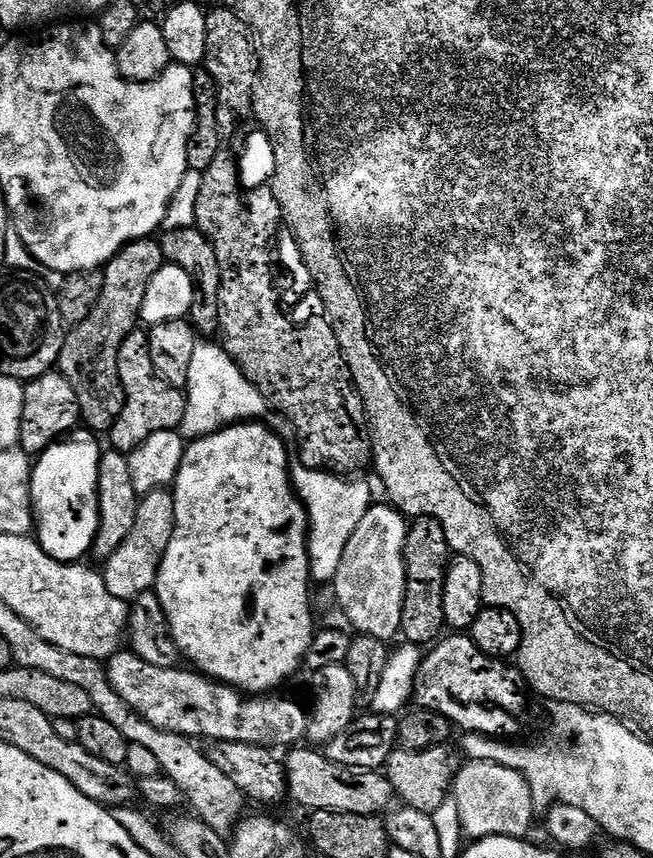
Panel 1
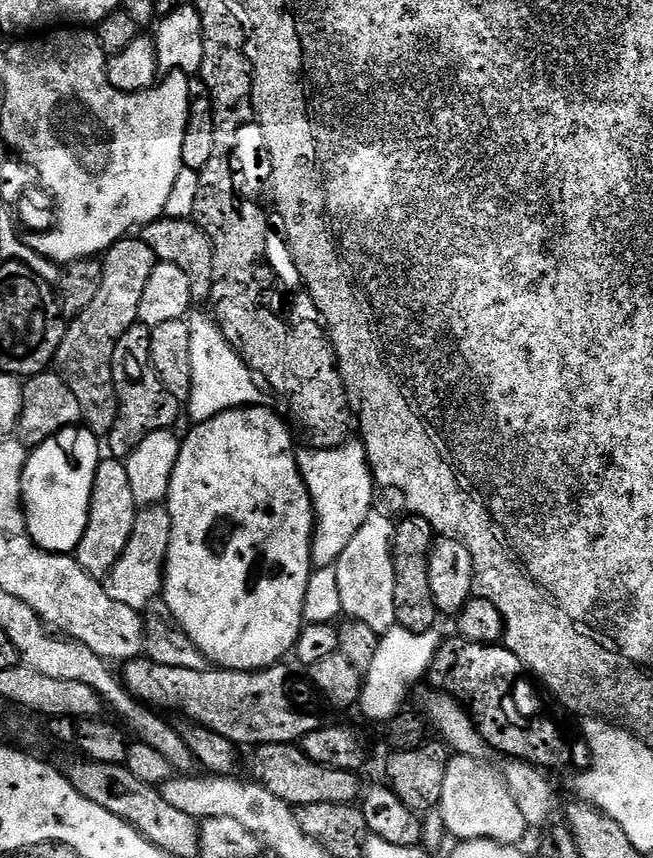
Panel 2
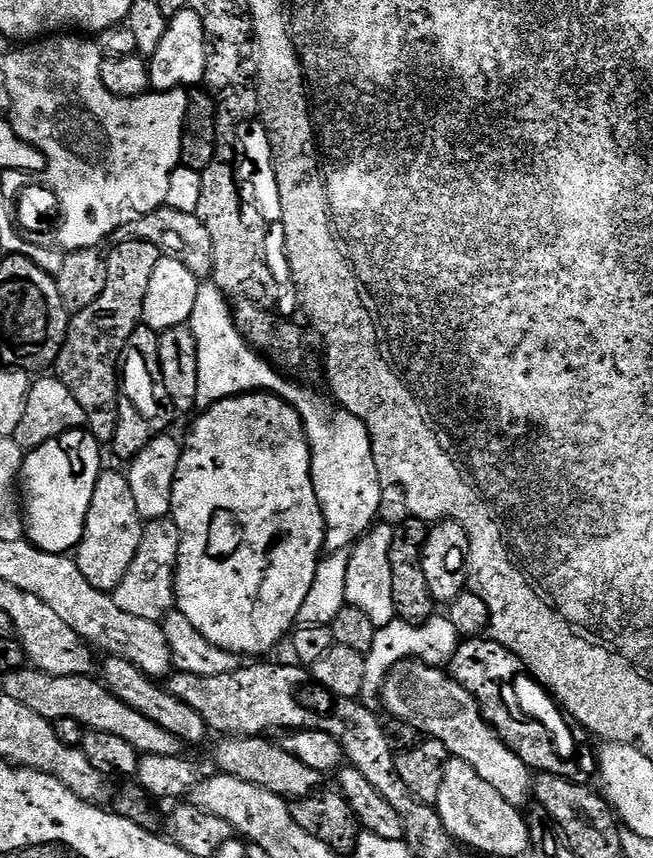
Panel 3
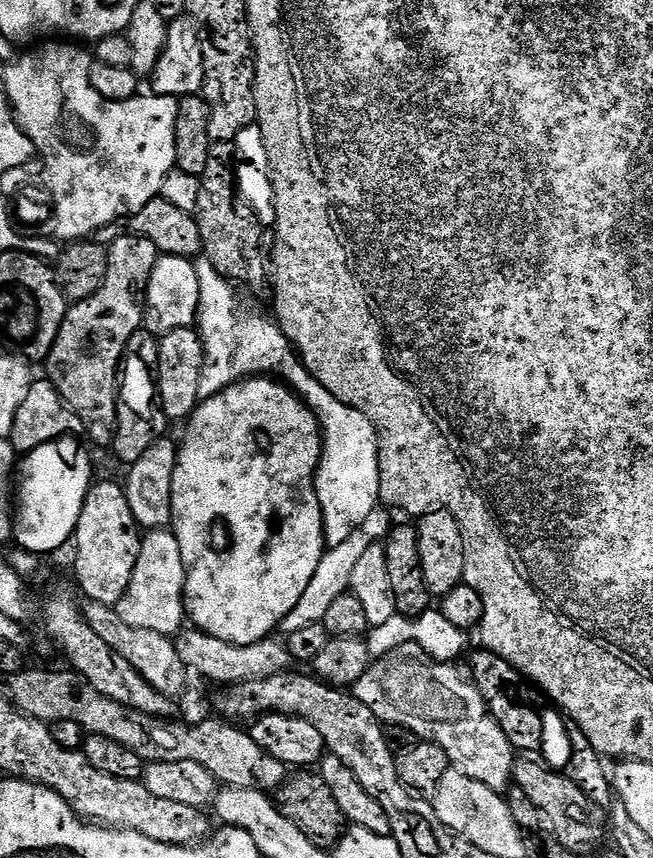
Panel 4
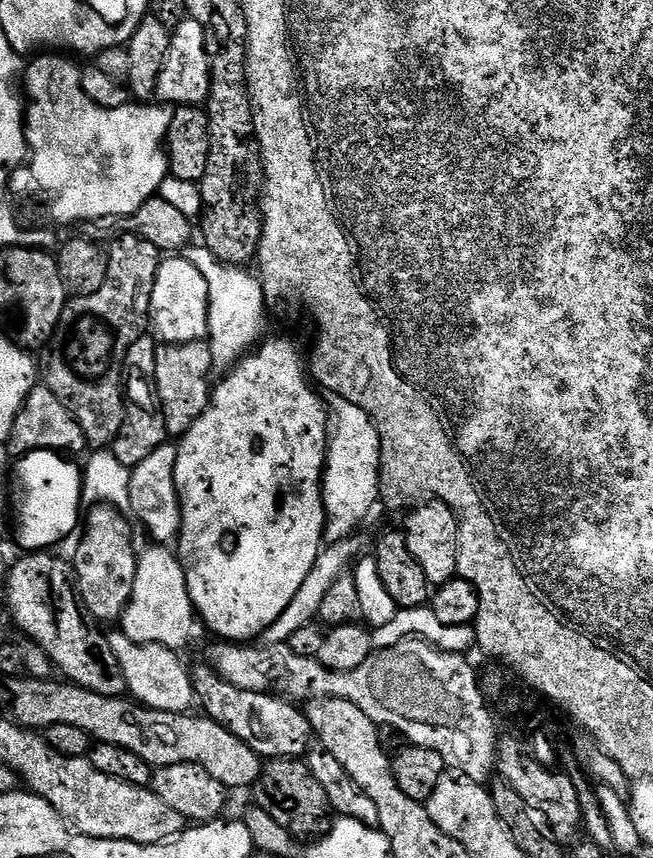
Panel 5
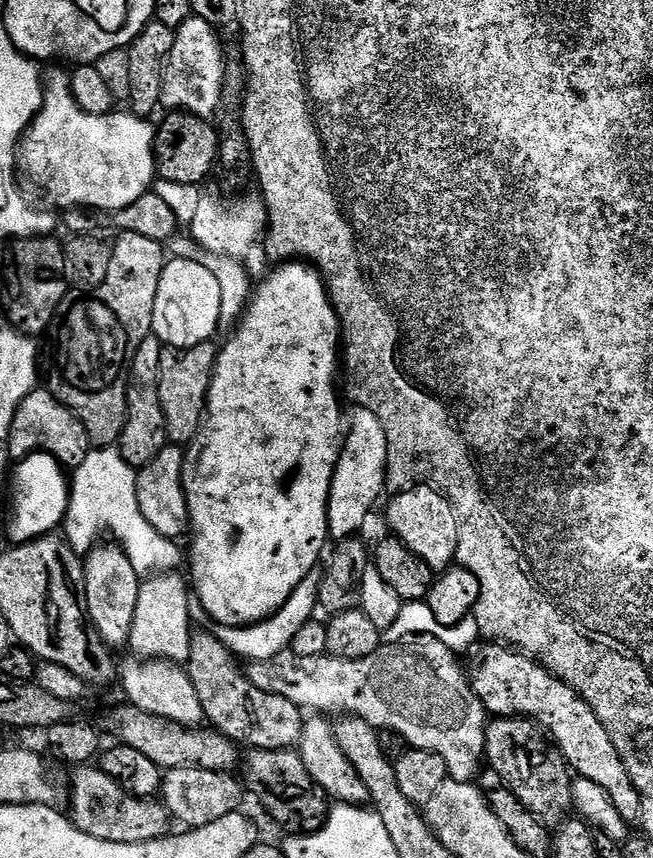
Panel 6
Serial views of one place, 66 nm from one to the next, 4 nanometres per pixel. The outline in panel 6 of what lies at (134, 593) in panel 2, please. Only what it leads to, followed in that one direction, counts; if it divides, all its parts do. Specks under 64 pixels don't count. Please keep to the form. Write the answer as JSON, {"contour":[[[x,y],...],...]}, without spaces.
{"contour":[[[152,574],[141,583],[138,590],[138,604],[134,606],[134,620],[132,629],[128,635],[127,647],[133,648],[137,657],[145,660],[170,660],[174,664],[187,665],[190,658],[190,642],[192,632],[188,628],[188,596],[190,600],[190,588],[180,576],[160,576]]]}

